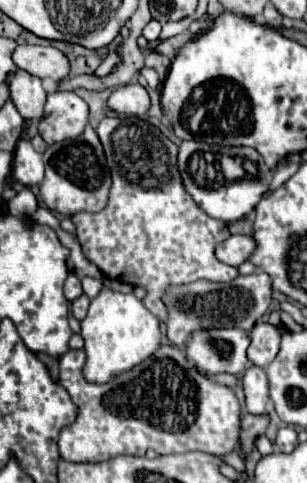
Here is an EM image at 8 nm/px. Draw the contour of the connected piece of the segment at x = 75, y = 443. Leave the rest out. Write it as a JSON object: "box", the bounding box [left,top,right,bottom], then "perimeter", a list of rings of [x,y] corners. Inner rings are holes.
{"box":[59,344,241,464],"perimeter":[[[171,344],[159,346],[159,350],[153,356],[149,356],[133,370],[119,374],[109,384],[87,382],[83,378],[83,364],[85,364],[83,350],[69,350],[59,360],[61,368],[59,384],[71,394],[73,402],[79,406],[77,420],[71,426],[63,428],[59,436],[59,454],[65,462],[73,464],[103,462],[119,454],[145,456],[149,448],[153,448],[157,454],[183,454],[189,450],[199,450],[207,454],[229,454],[237,448],[241,430],[239,426],[241,406],[235,398],[235,392],[193,370],[181,348]]]}

